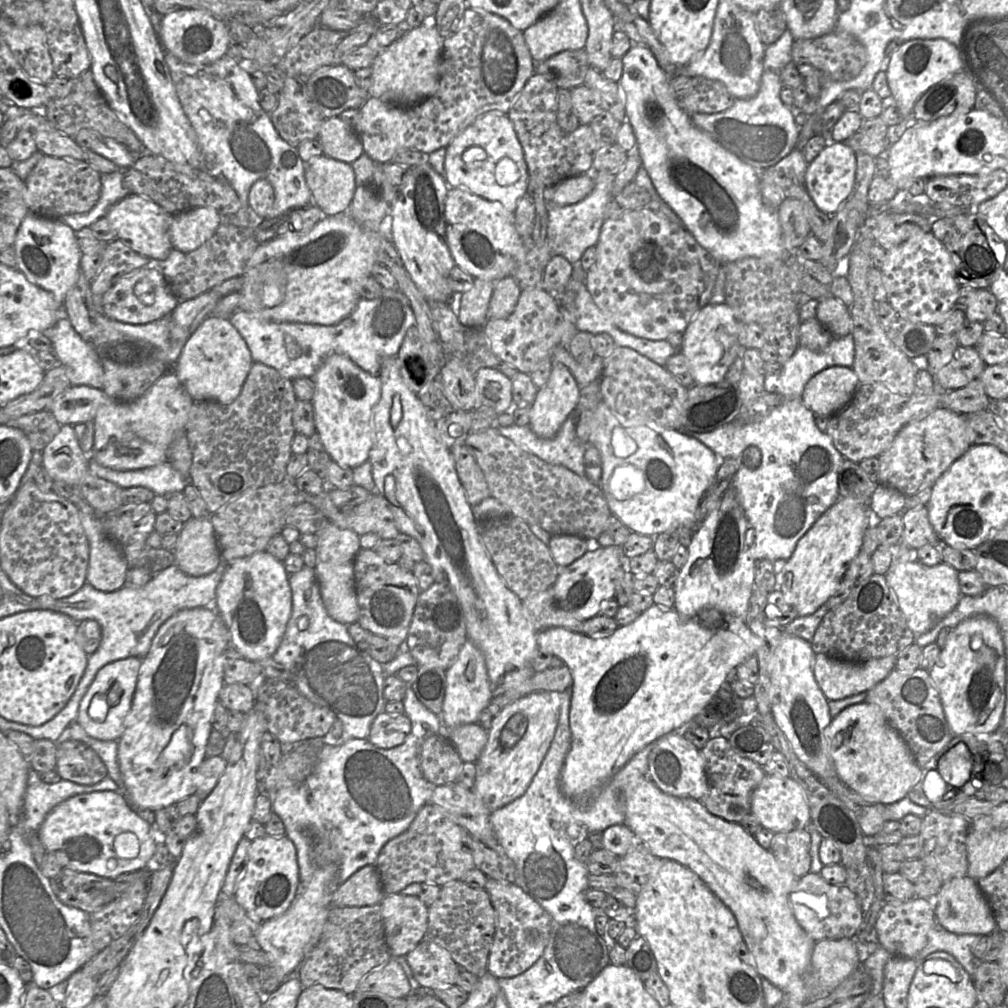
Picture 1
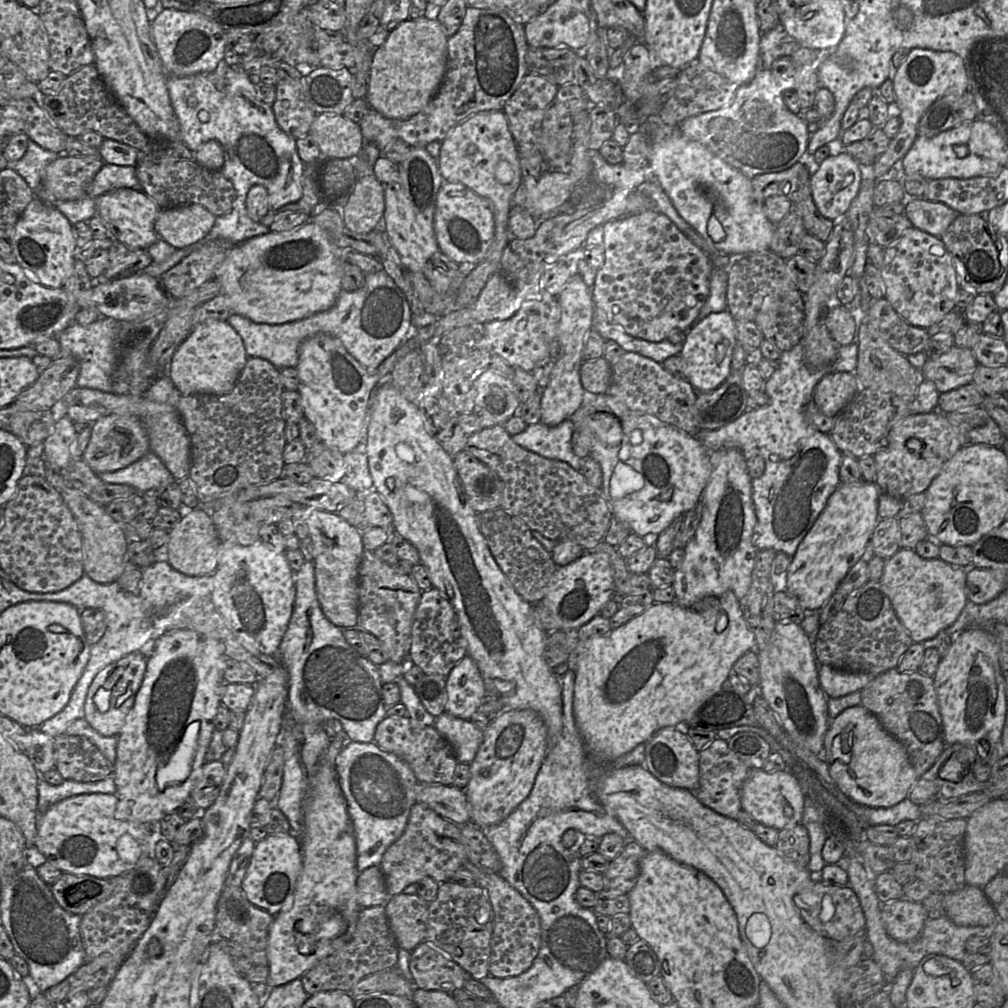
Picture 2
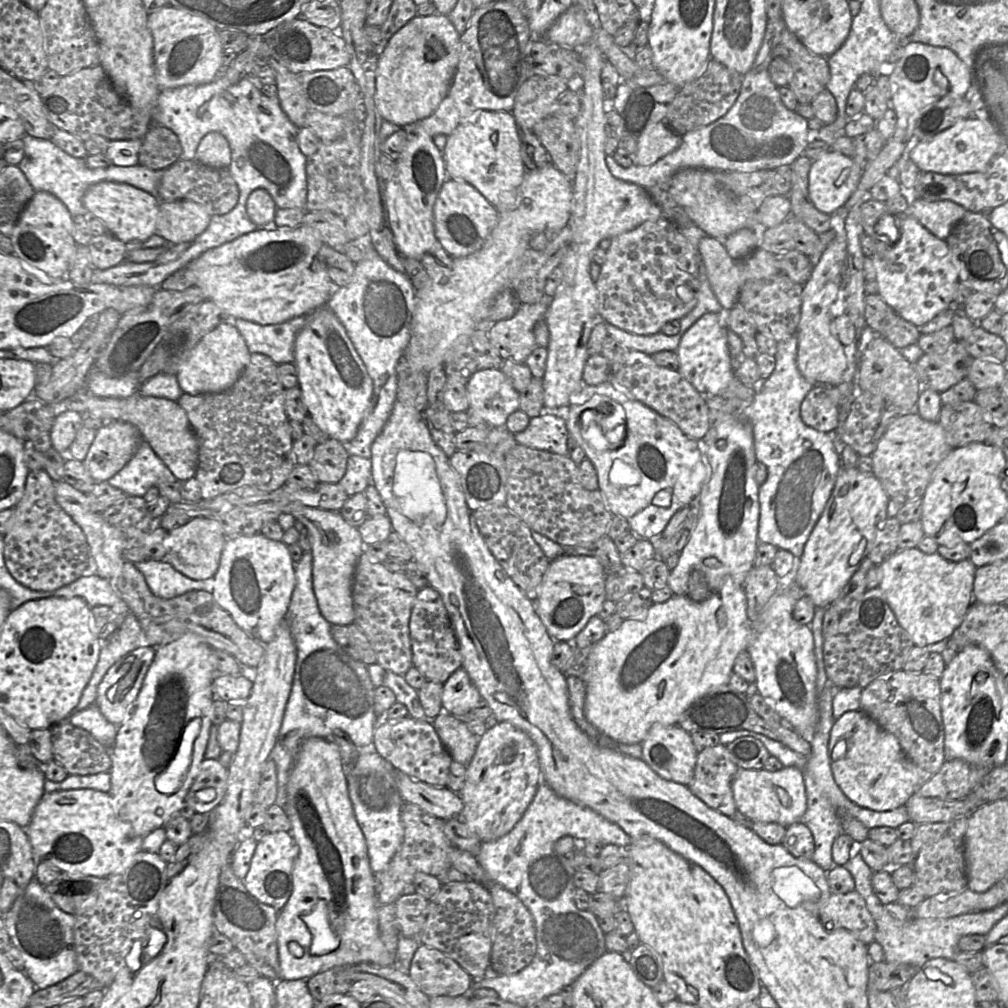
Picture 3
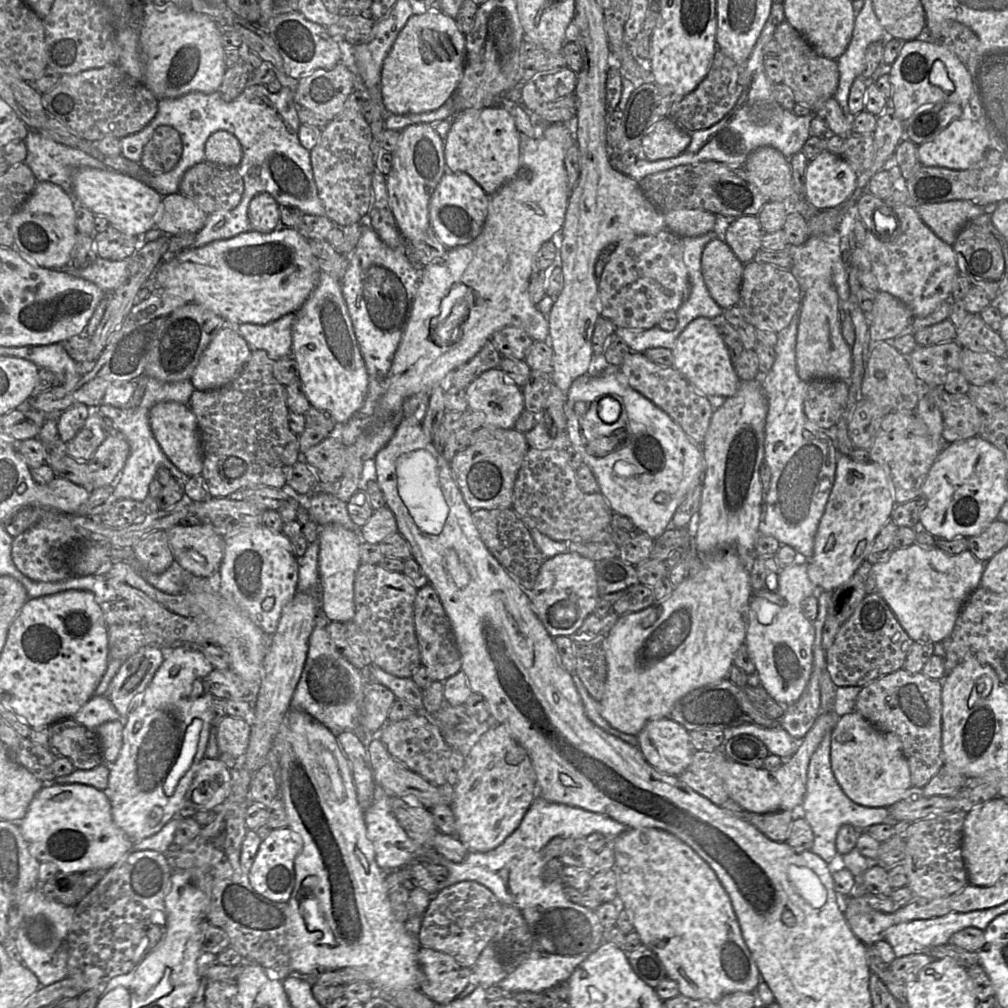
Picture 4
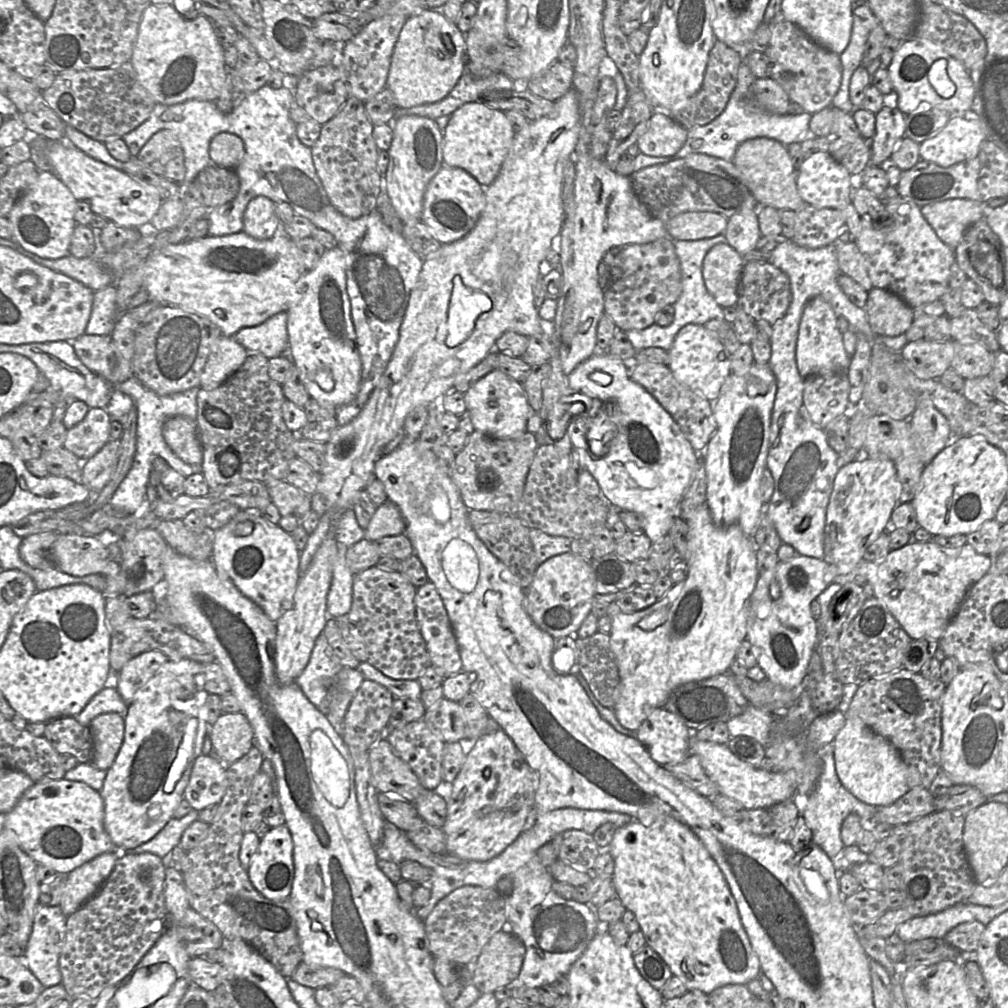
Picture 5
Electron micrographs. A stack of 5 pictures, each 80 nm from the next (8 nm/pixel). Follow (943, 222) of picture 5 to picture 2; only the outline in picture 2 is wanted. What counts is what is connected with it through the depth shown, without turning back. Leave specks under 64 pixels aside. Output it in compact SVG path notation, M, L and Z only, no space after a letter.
M917 197L906 199L904 214L912 226L940 237L959 212L945 203Z

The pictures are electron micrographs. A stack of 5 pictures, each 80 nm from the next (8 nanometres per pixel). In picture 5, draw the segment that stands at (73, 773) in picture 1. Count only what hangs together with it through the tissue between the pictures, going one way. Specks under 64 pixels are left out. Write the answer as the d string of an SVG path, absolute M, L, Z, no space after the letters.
M60 717L46 723L44 737L61 755L70 754L78 762L90 763L93 741L88 726L81 725L75 717Z

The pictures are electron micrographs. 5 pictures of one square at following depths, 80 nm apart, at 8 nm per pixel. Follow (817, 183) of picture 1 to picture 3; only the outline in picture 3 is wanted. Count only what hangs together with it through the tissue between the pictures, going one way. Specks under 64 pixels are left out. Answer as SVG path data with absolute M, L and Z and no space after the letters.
M831 149L812 161L808 194L815 208L831 215L844 206L856 190L862 170L852 157Z

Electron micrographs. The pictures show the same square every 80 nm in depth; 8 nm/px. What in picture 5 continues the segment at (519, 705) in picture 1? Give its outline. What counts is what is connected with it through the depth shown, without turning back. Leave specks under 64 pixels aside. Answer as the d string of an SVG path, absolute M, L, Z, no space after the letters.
M501 728L493 733L484 733L477 740L472 741L470 744L466 745L466 748L467 755L465 762L453 783L450 784L443 780L443 783L441 782L437 786L435 792L442 795L447 803L446 821L444 826L442 827L442 831L446 836L447 853L464 860L485 862L501 854L510 844L512 844L519 837L519 835L525 829L528 815L533 810L535 803L537 775L536 772L527 763L525 757L516 747L512 739Z

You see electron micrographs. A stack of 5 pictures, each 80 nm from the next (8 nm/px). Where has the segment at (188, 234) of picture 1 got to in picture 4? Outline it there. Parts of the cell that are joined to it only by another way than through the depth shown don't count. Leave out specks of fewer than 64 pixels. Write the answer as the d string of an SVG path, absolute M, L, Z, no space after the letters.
M177 192L162 198L155 228L169 236L197 233L204 227L207 216L192 200Z

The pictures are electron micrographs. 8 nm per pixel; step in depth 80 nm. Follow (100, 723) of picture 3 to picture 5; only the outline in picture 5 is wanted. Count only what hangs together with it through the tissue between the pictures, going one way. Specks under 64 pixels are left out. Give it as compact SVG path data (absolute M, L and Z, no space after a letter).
M108 684L99 691L75 717L83 726L89 726L98 715L115 712L125 717L129 704L127 704L113 684Z

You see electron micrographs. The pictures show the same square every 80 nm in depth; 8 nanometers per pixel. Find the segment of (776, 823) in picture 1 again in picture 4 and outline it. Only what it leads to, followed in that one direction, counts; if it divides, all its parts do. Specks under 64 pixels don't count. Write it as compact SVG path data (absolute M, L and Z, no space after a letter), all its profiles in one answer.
M834 711L819 714L812 727L802 739L797 752L775 771L755 768L730 759L723 762L723 781L730 799L751 813L772 813L776 811L793 811L802 805L806 792L806 780L809 762L824 736L832 733L839 717Z

